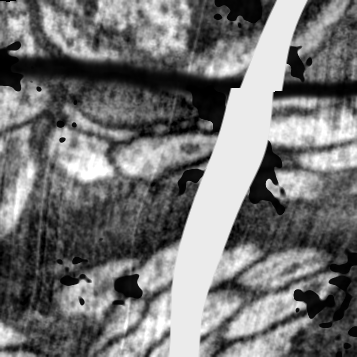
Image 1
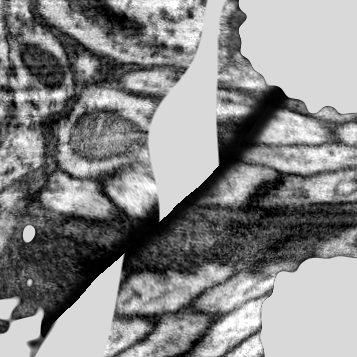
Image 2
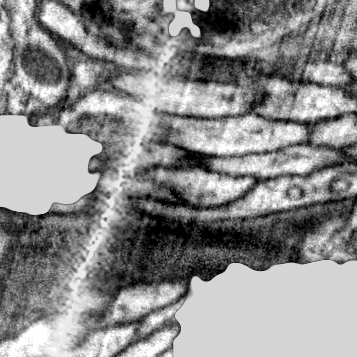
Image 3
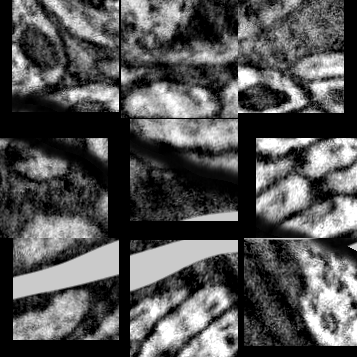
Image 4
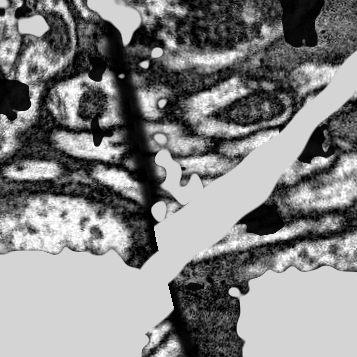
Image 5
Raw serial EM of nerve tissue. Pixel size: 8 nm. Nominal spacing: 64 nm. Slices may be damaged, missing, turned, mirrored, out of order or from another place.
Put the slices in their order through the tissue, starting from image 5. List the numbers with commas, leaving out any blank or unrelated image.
5, 4, 3, 2, 1

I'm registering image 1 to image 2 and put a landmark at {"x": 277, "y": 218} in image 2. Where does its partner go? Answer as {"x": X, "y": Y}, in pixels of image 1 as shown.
{"x": 293, "y": 216}

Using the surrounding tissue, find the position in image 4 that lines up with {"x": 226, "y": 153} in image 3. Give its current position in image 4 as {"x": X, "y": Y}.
{"x": 219, "y": 151}

